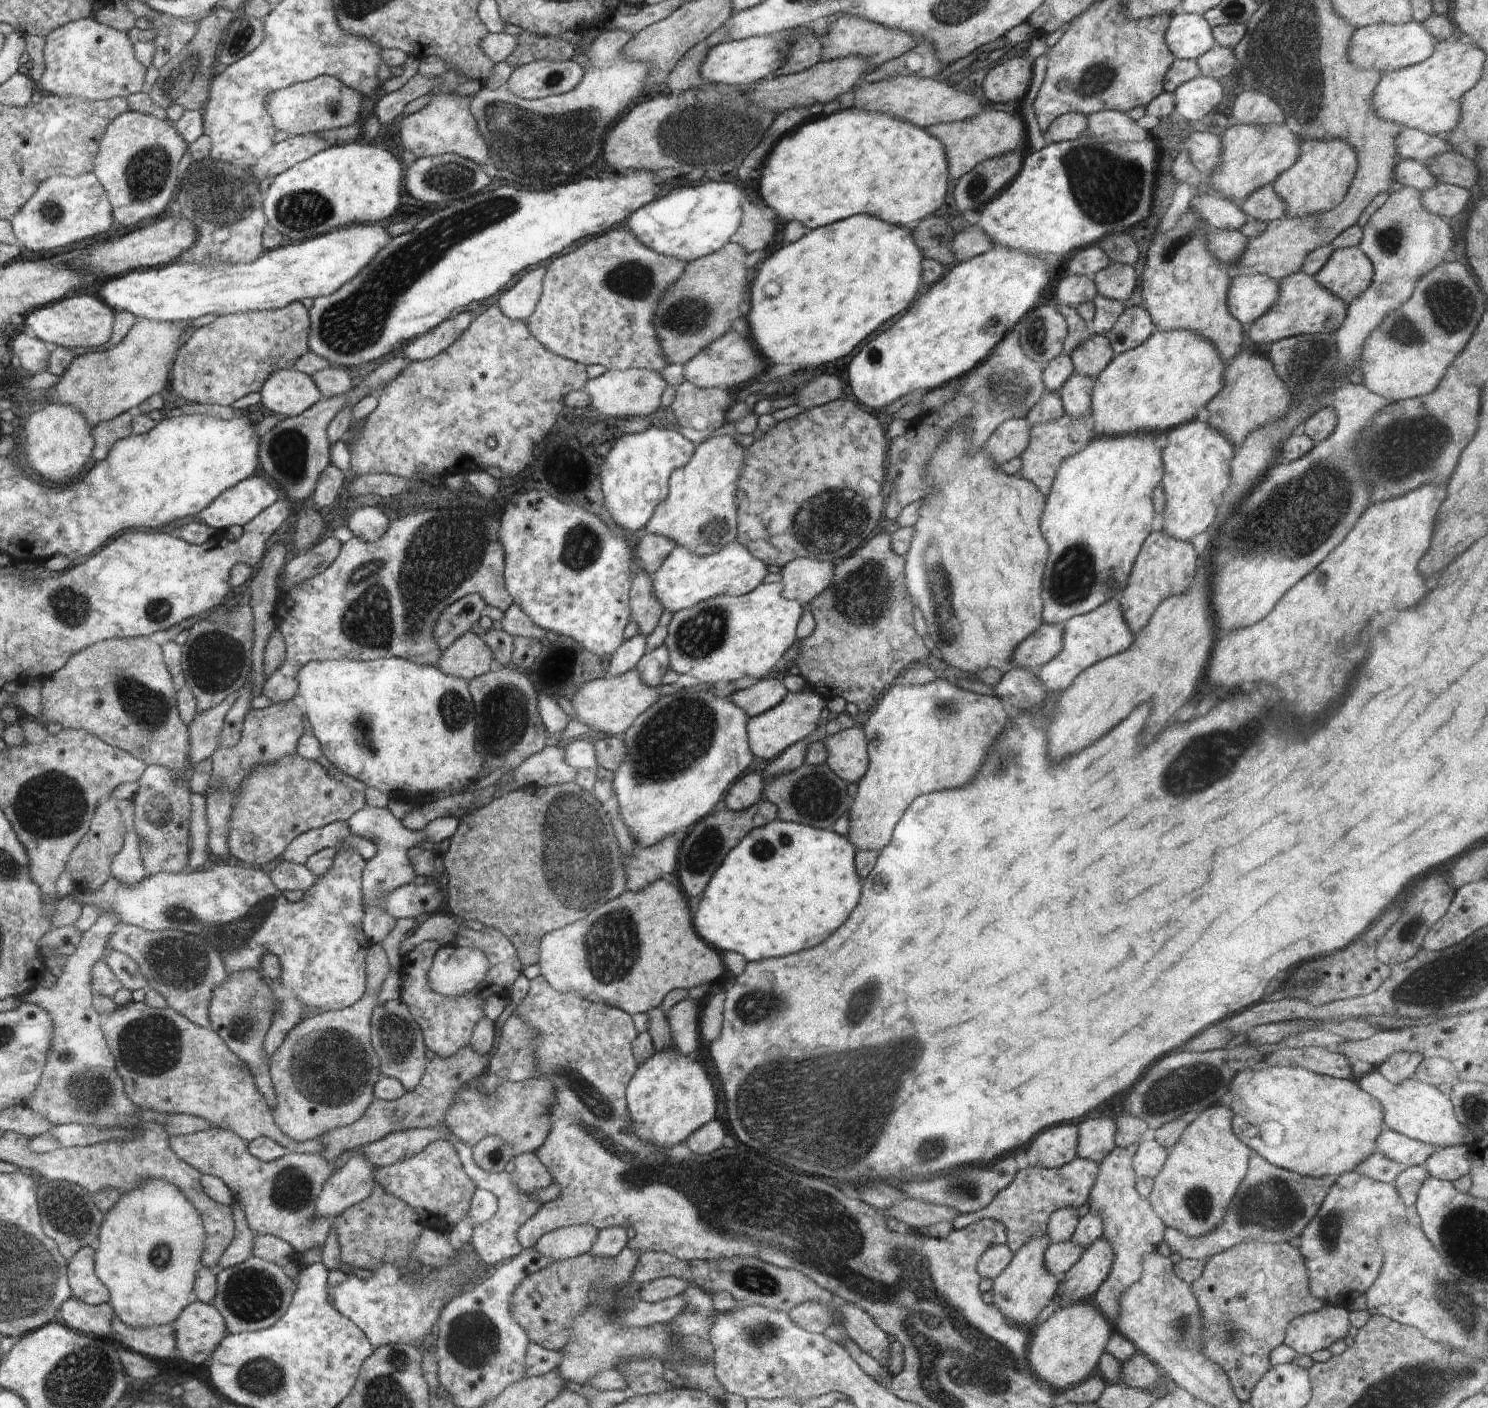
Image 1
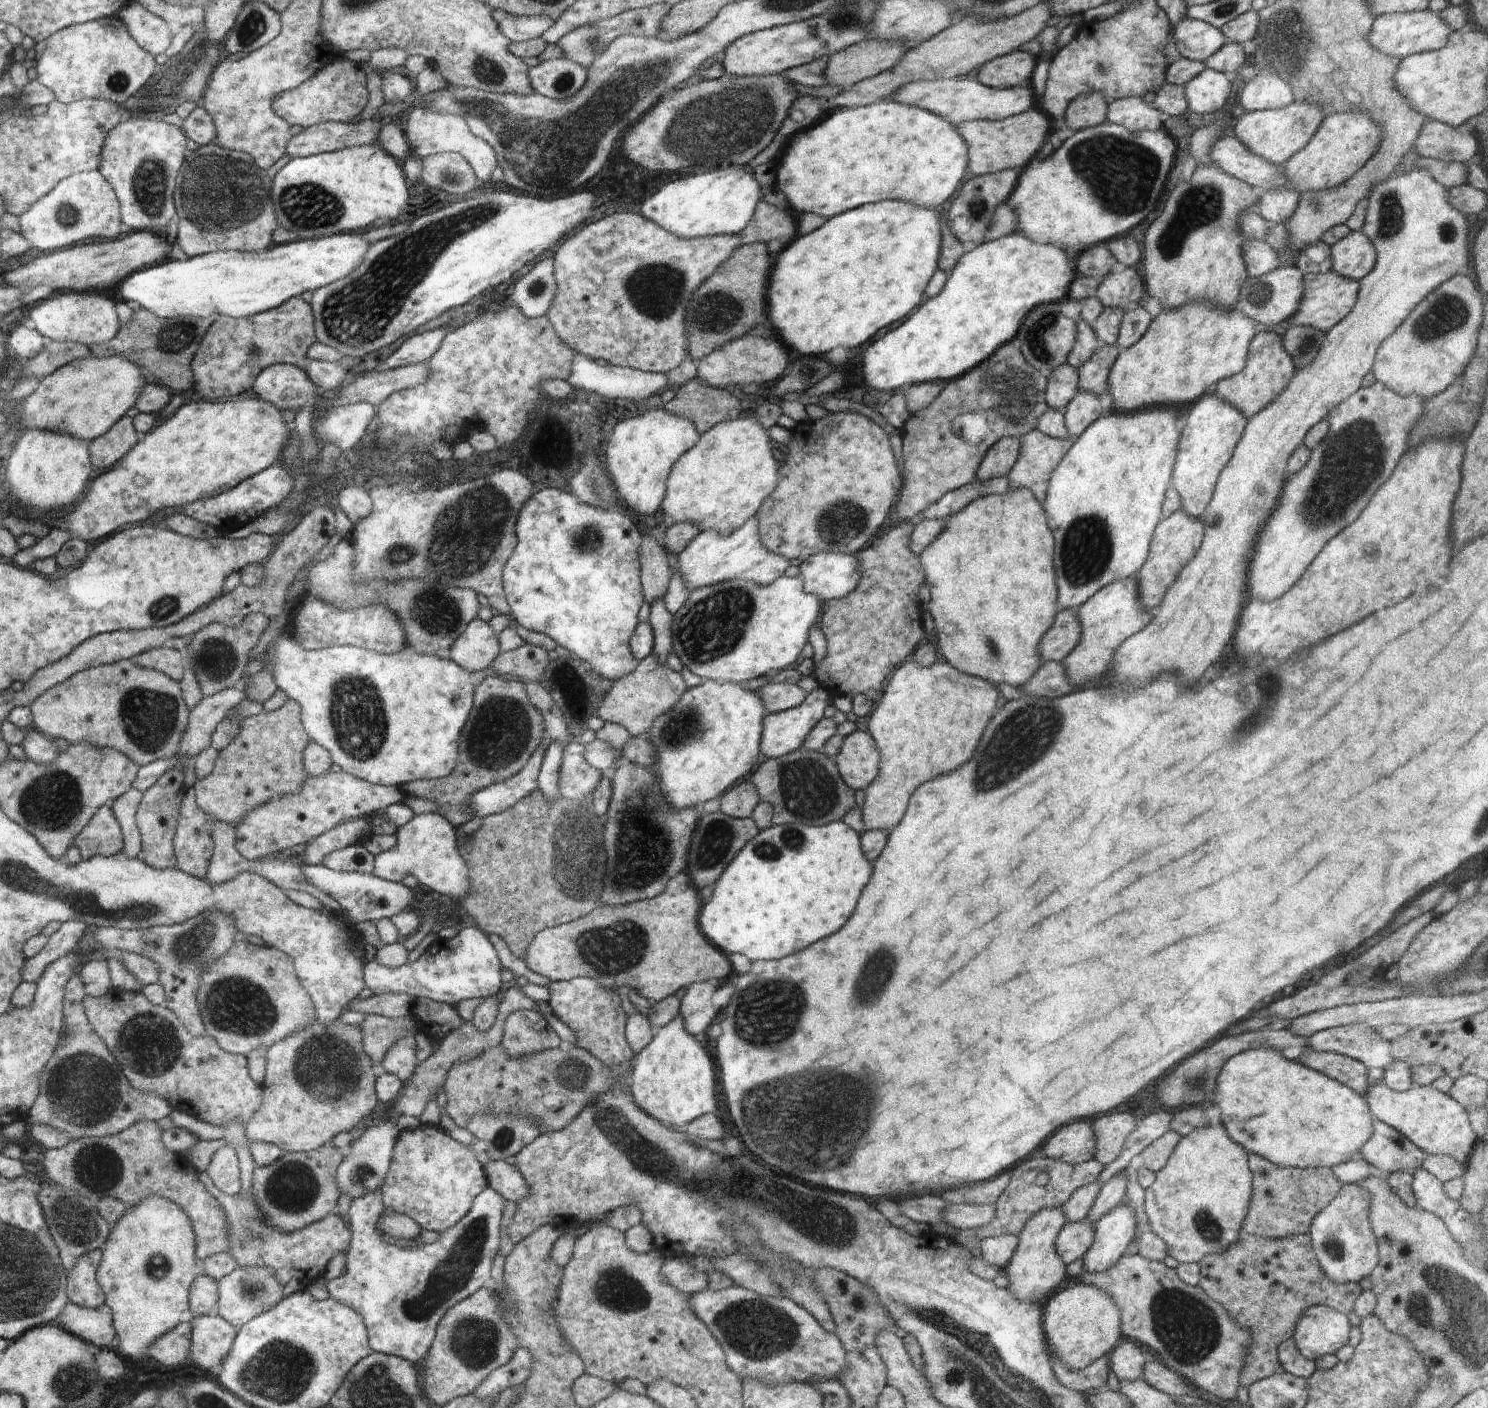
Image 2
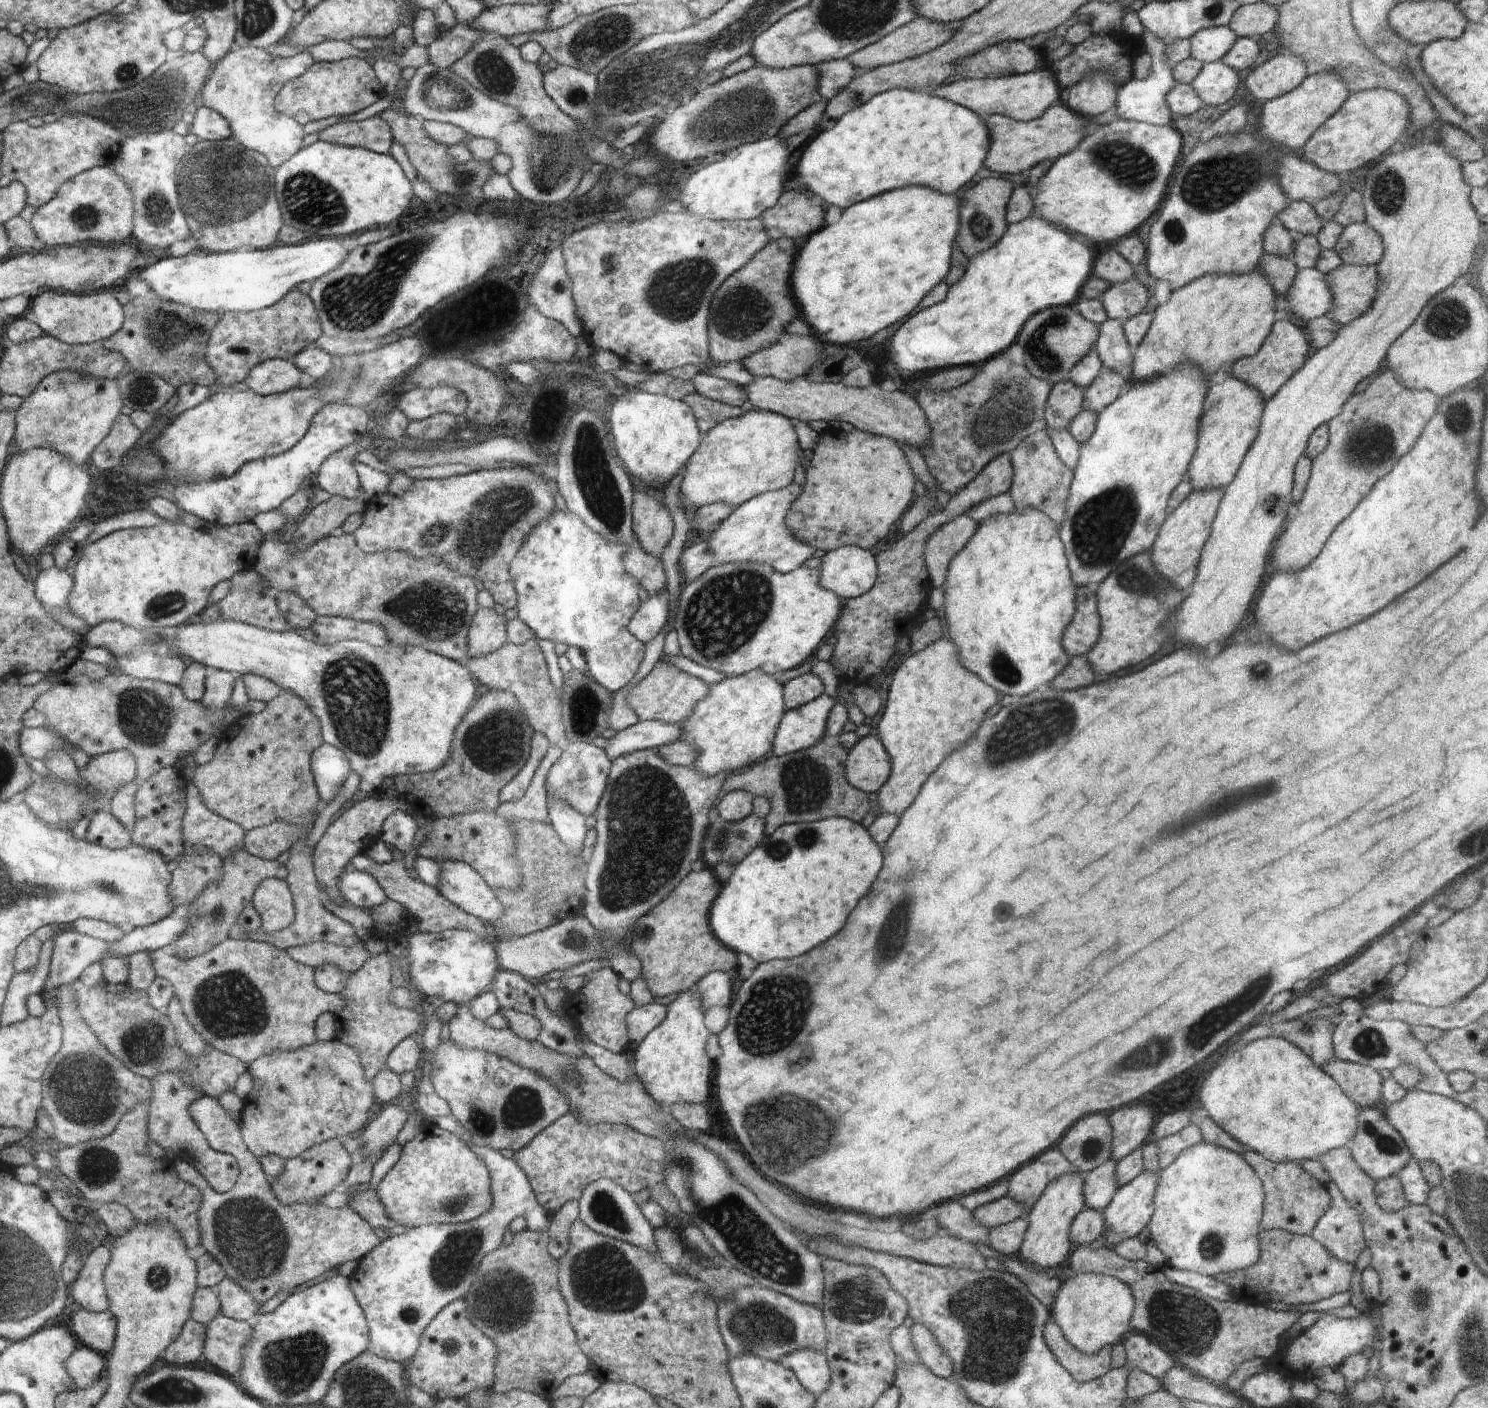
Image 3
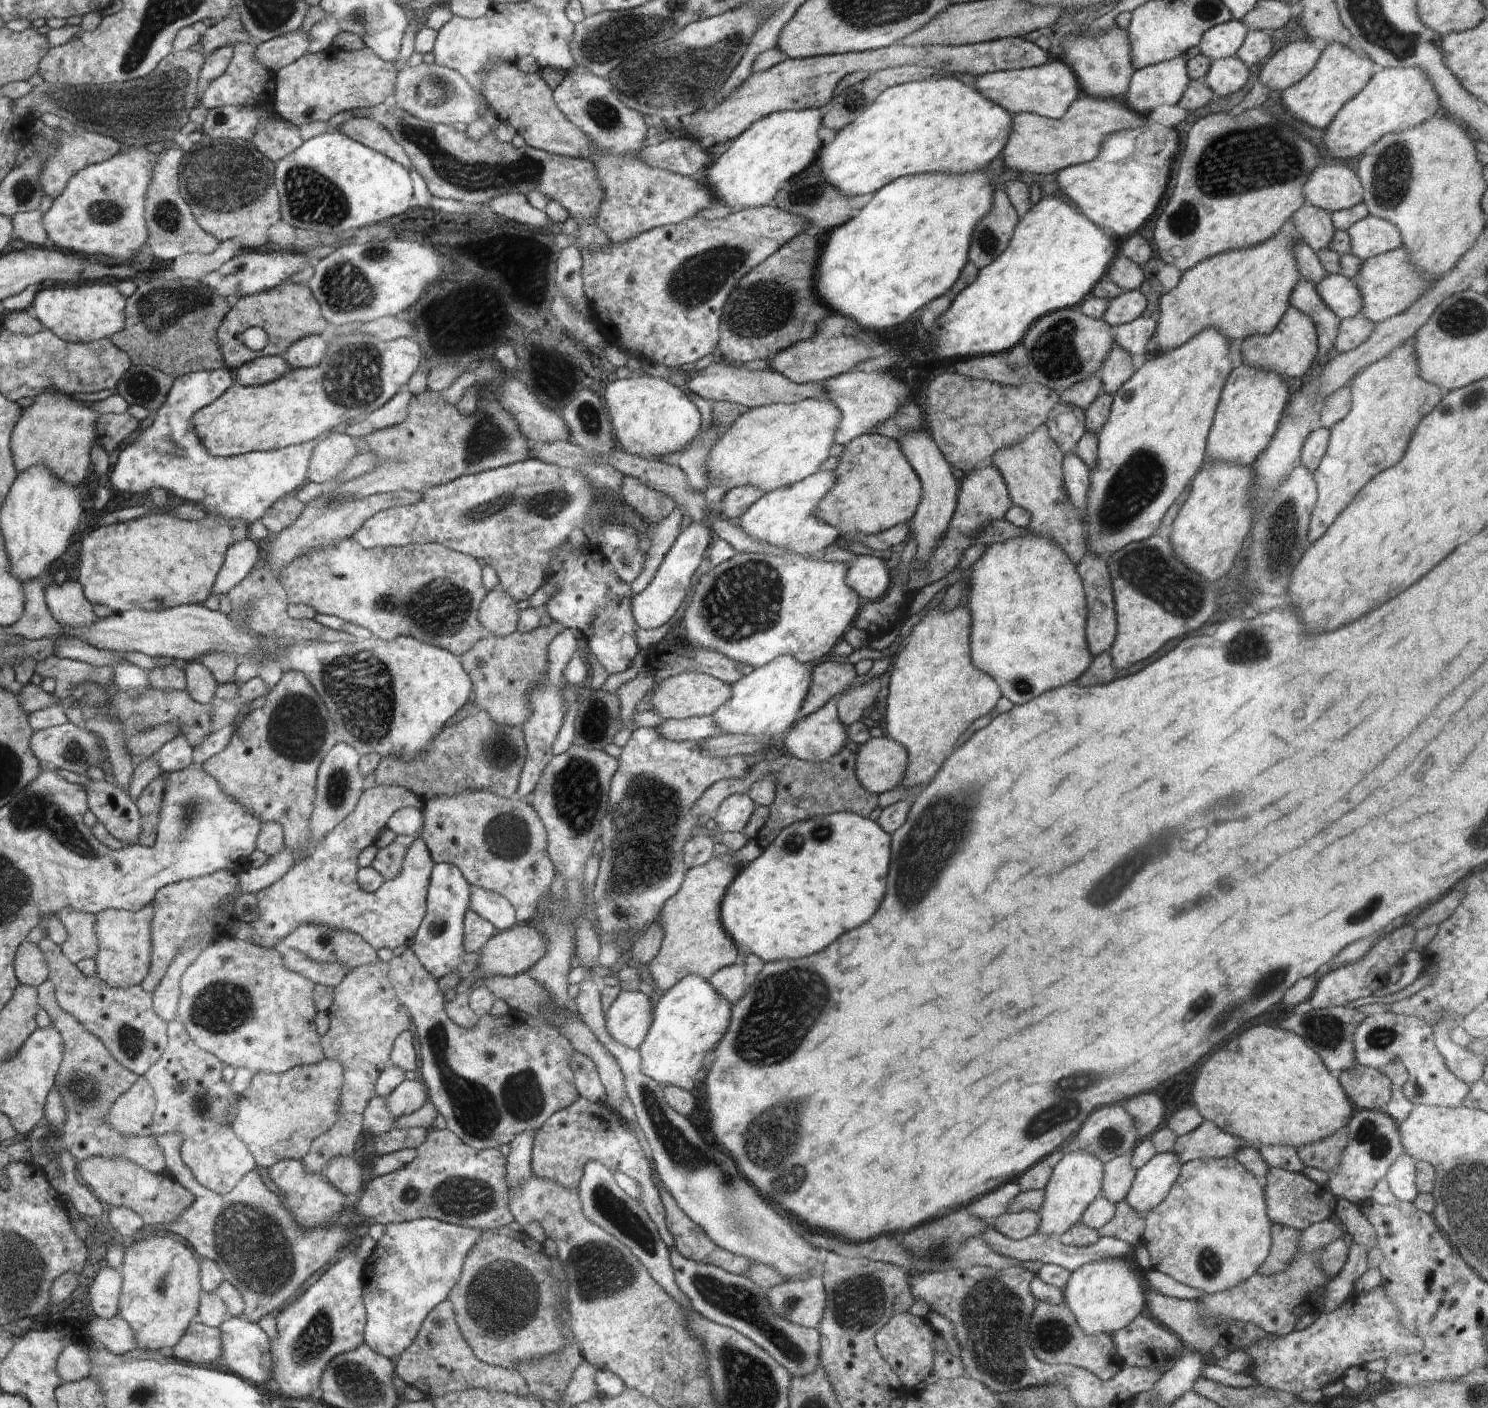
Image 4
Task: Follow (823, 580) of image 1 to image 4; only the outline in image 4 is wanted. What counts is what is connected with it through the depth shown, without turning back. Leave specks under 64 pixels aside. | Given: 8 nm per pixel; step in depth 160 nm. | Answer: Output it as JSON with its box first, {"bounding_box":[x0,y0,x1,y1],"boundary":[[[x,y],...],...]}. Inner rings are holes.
{"bounding_box":[846,555,891,602],"boundary":[[[856,555],[846,564],[847,585],[865,602],[872,602],[882,597],[891,584],[889,569],[876,556]]]}

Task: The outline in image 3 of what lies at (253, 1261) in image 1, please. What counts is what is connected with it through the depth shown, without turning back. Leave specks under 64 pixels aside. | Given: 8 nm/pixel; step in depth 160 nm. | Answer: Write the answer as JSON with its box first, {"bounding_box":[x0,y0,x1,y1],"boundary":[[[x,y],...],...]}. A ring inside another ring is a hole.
{"bounding_box":[215,1276,261,1322],"boundary":[[[227,1276],[217,1284],[215,1291],[221,1304],[220,1314],[229,1319],[253,1322],[260,1312],[261,1306],[252,1294]]]}

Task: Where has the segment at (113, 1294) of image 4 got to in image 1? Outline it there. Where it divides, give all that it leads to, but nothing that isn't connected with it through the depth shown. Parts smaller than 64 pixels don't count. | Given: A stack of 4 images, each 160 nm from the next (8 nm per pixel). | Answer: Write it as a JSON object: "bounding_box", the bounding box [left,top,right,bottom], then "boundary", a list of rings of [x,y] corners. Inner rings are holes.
{"bounding_box":[67,1246,110,1305],"boundary":[[[94,1246],[78,1250],[67,1264],[67,1279],[70,1280],[73,1297],[88,1305],[110,1302],[108,1288],[95,1274]]]}

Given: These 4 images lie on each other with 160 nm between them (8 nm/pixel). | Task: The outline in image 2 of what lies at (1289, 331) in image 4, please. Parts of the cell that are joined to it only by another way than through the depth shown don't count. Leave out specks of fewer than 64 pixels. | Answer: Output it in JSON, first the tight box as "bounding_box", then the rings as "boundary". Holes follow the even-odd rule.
{"bounding_box":[1214,330,1297,420],"boundary":[[[1258,330],[1248,347],[1244,370],[1215,384],[1214,394],[1224,402],[1236,407],[1248,420],[1268,403],[1272,402],[1289,385],[1297,371],[1291,355],[1285,352],[1281,334]]]}

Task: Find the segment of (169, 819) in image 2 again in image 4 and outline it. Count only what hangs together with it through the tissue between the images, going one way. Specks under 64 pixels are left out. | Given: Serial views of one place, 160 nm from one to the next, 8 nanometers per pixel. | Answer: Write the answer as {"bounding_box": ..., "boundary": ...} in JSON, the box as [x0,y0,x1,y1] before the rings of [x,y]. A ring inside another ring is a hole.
{"bounding_box":[135,772,168,848],"boundary":[[[163,772],[135,800],[141,816],[141,831],[137,844],[150,848],[156,845],[161,810],[164,810],[165,794],[168,794],[167,773]]]}

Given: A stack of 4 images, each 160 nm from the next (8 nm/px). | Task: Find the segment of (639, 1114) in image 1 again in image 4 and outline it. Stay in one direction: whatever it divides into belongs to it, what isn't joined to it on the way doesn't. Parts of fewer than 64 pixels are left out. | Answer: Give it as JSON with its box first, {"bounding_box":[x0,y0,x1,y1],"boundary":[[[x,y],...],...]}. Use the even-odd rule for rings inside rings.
{"bounding_box":[639,975,730,1088],"boundary":[[[698,975],[684,977],[674,988],[663,992],[653,1008],[653,1021],[645,1041],[639,1046],[640,1070],[660,1086],[672,1085],[692,1088],[694,1076],[700,1070],[704,1054],[716,1046],[730,1024],[730,1006],[727,999]]]}

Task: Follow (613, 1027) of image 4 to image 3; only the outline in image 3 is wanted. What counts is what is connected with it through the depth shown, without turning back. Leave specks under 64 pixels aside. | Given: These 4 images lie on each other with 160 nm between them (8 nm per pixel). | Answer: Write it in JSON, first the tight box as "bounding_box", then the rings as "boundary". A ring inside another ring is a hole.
{"bounding_box":[626,1001,667,1049],"boundary":[[[654,1001],[643,1007],[634,1006],[626,1020],[632,1048],[636,1049],[646,1035],[664,1020],[666,1013],[667,1006]]]}

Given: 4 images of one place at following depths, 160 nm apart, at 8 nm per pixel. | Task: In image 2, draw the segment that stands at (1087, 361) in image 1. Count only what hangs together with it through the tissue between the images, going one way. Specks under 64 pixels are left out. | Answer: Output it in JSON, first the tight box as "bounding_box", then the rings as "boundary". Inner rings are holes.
{"bounding_box":[1078,345,1122,396],"boundary":[[[1100,345],[1080,366],[1078,390],[1100,396],[1108,393],[1108,375],[1122,349],[1116,345]]]}

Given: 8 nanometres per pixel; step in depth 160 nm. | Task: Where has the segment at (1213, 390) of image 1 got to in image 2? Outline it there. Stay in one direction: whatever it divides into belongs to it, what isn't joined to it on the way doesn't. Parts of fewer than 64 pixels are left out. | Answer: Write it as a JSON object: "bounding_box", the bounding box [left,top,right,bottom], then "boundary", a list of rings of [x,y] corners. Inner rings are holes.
{"bounding_box":[1107,303,1260,412],"boundary":[[[1188,303],[1179,309],[1162,310],[1144,336],[1123,349],[1111,366],[1107,392],[1112,396],[1112,412],[1184,406],[1200,400],[1212,384],[1244,370],[1250,341],[1260,329],[1237,308],[1221,311],[1211,303]]]}

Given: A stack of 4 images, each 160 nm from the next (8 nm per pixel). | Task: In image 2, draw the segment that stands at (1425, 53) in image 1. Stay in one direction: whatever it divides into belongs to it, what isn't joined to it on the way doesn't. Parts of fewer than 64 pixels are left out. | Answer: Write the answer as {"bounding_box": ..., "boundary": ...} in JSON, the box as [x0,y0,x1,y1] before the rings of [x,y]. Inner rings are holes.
{"bounding_box":[1368,9,1451,60],"boundary":[[[1426,9],[1420,12],[1388,13],[1376,16],[1369,30],[1368,40],[1381,53],[1402,60],[1408,55],[1441,49],[1446,46],[1450,32],[1451,30],[1445,20],[1440,18],[1439,13]]]}

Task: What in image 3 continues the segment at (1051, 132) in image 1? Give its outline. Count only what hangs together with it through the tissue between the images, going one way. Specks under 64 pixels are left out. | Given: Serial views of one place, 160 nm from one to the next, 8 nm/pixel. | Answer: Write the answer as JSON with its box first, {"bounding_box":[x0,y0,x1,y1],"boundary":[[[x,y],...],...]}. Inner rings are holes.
{"bounding_box":[1062,71,1118,119],"boundary":[[[1097,71],[1079,83],[1066,87],[1062,102],[1077,114],[1090,119],[1114,108],[1118,85],[1107,73]]]}

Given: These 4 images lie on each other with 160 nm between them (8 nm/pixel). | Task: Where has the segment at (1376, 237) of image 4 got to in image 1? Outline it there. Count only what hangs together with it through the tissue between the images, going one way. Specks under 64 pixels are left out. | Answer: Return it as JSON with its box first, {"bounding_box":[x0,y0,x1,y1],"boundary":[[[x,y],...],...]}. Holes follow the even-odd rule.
{"bounding_box":[1314,247,1373,308],"boundary":[[[1359,247],[1334,249],[1328,262],[1324,264],[1314,277],[1330,294],[1345,302],[1348,308],[1371,285],[1373,264]]]}

